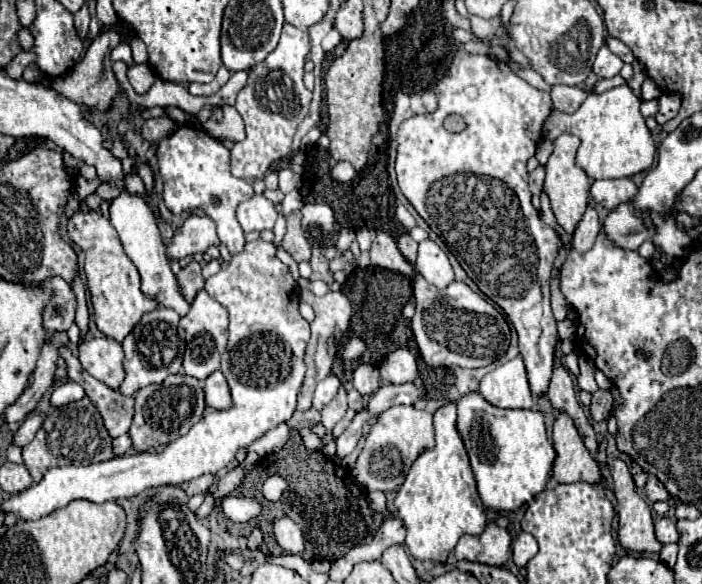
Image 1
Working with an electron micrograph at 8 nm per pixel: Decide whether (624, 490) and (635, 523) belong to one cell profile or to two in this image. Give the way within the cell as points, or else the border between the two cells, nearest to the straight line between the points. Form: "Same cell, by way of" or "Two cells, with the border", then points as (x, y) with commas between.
Same cell, by way of (630, 508)

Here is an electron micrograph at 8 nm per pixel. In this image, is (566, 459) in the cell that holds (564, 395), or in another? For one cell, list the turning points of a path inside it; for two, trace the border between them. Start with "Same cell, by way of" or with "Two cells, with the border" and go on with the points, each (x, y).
Two cells, with the border (555, 414), (566, 413), (573, 420), (574, 426), (577, 428), (587, 451), (595, 457)

